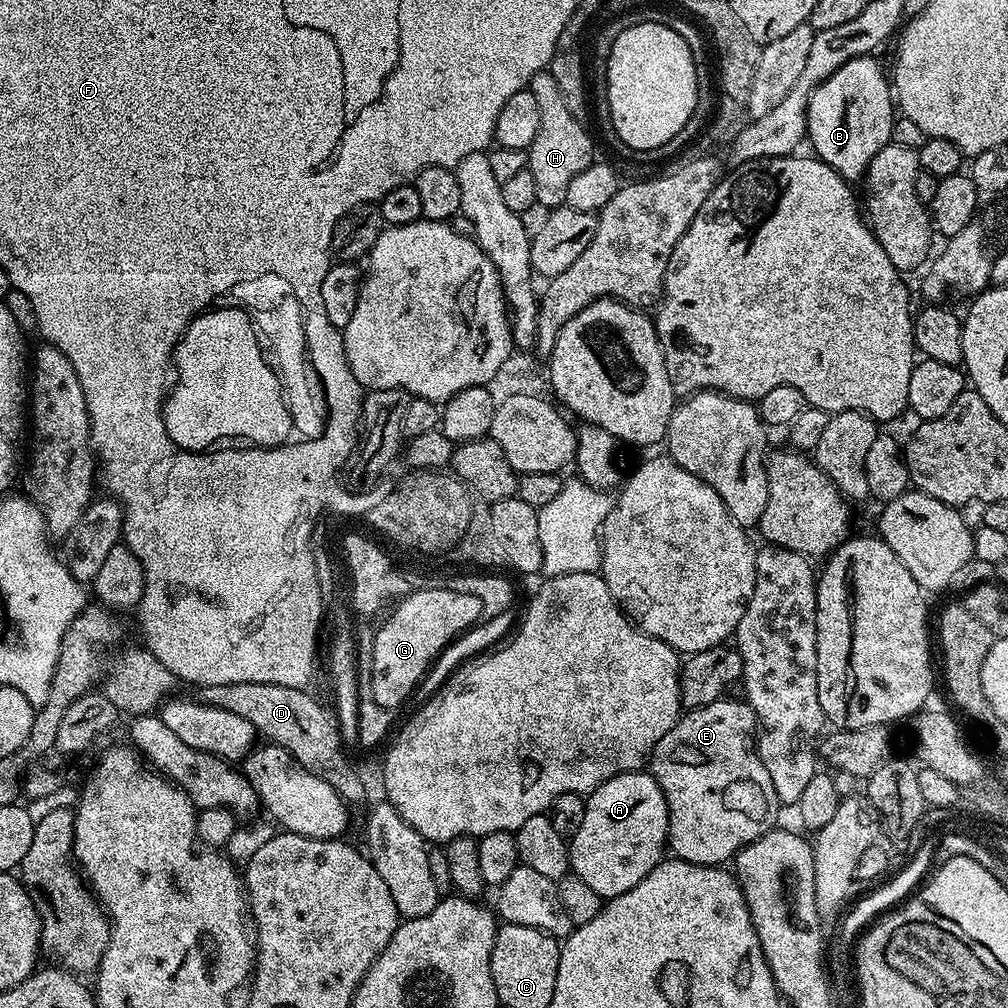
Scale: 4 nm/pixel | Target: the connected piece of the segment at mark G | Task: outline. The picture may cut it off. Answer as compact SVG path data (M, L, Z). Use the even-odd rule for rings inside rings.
M437 586L424 588L421 592L409 591L391 612L392 617L375 629L372 638L370 690L374 690L374 702L378 702L378 706L396 710L411 694L412 687L425 679L440 653L481 619L482 603L471 594L455 593Z

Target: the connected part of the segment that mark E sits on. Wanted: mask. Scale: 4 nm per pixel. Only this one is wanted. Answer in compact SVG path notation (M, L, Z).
M728 699L685 711L675 726L662 734L650 757L652 777L658 782L668 807L667 847L675 859L691 864L727 865L750 842L773 831L782 811L774 782L757 752L758 725L754 710L743 699Z

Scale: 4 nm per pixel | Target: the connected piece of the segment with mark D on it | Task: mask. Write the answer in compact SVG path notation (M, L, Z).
M230 682L222 686L200 686L195 692L196 703L230 710L230 714L246 718L246 722L253 724L265 741L285 748L302 767L330 782L345 804L355 806L363 802L364 784L344 753L346 745L340 736L337 717L329 709L328 713L311 696L311 691L270 682Z

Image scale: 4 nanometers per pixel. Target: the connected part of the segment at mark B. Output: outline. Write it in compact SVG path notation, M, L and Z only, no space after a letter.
M864 55L856 60L849 60L840 69L835 70L814 89L809 98L807 113L807 143L812 143L811 151L819 160L826 162L849 182L856 182L870 166L874 154L882 150L882 146L890 143L892 138L892 121L894 119L894 92L890 80L884 77L884 68L876 61L875 55Z

